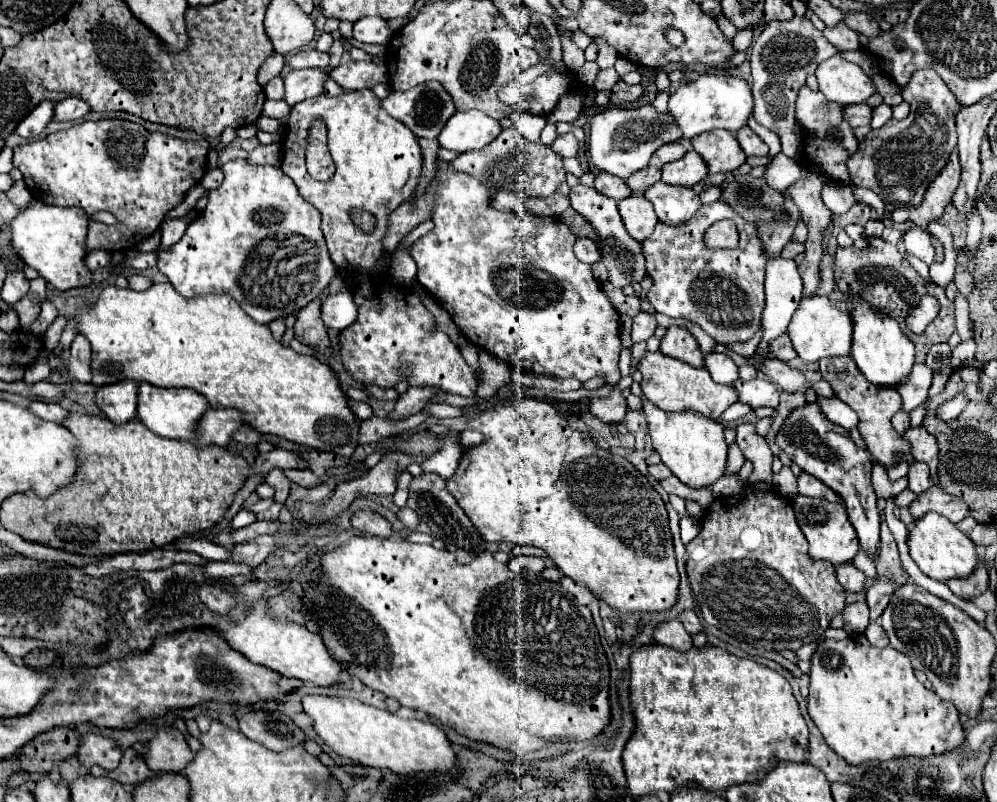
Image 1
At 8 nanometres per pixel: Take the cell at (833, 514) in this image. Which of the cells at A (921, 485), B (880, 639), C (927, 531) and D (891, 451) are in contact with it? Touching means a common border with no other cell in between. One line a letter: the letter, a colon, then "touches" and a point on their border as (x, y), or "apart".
A: apart
B: apart
C: apart
D: apart

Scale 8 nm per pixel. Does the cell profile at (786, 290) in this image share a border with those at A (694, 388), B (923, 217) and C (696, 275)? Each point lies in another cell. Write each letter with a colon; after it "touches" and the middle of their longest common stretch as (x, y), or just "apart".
A: apart
B: apart
C: touches (764, 294)

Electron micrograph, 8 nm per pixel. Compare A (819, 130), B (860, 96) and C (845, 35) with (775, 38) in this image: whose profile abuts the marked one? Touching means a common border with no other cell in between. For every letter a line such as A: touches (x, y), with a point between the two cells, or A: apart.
A: touches (795, 103)
B: touches (824, 60)
C: touches (831, 42)

